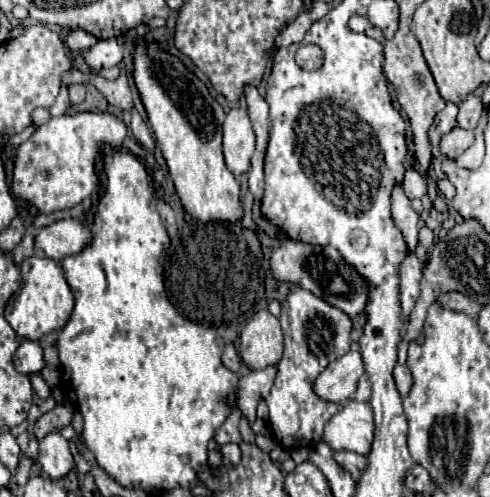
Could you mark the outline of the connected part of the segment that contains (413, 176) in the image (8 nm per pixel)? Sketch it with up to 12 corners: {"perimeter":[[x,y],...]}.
{"perimeter":[[407,168],[403,190],[409,200],[423,198],[427,184],[415,168]]}

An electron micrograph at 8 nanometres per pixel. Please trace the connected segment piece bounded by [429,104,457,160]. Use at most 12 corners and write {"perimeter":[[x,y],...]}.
{"perimeter":[[447,104],[429,128],[433,158],[447,160],[439,150],[443,134],[457,126],[457,106]]}

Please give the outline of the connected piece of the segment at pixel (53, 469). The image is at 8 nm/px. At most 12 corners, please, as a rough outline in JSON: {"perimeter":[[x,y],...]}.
{"perimeter":[[59,432],[39,442],[37,460],[53,480],[75,466],[69,442]]}

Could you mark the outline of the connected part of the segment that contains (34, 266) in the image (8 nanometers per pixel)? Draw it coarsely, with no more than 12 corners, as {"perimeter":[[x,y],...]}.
{"perimeter":[[31,256],[5,318],[21,338],[65,326],[73,292],[61,266]]}

